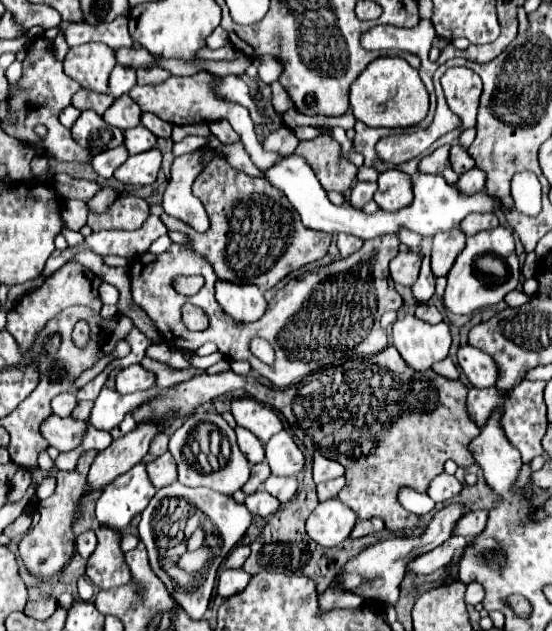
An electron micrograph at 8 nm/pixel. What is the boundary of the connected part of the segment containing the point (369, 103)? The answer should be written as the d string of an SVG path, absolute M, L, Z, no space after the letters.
M380 57L372 61L350 89L352 113L368 127L414 127L426 117L428 105L428 91L418 71L400 57Z

